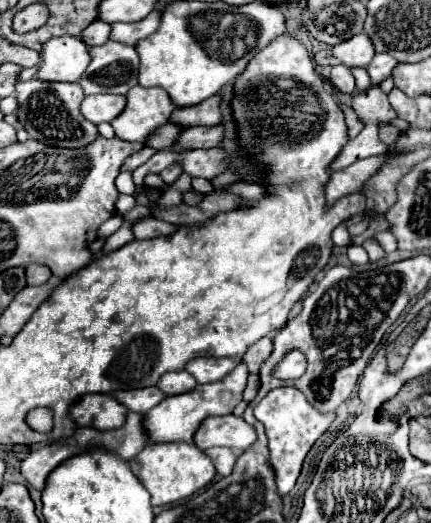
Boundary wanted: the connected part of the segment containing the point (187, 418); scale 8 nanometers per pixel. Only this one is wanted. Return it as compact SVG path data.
M239 363L235 371L231 371L223 381L199 385L197 389L173 395L163 399L159 405L155 405L151 411L143 415L143 429L147 435L147 443L171 443L171 441L185 441L193 443L193 435L199 429L199 425L213 415L229 415L233 413L235 405L241 401L241 393L247 383L247 367L245 363Z

